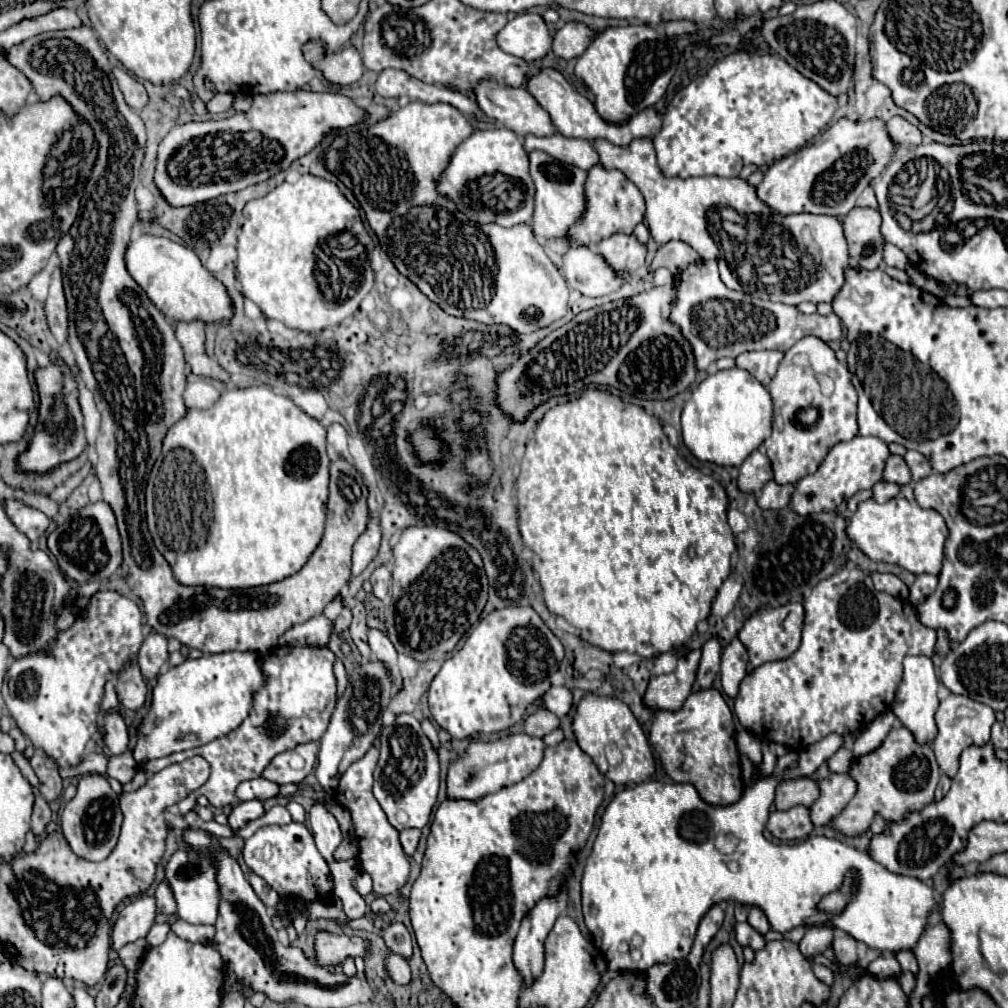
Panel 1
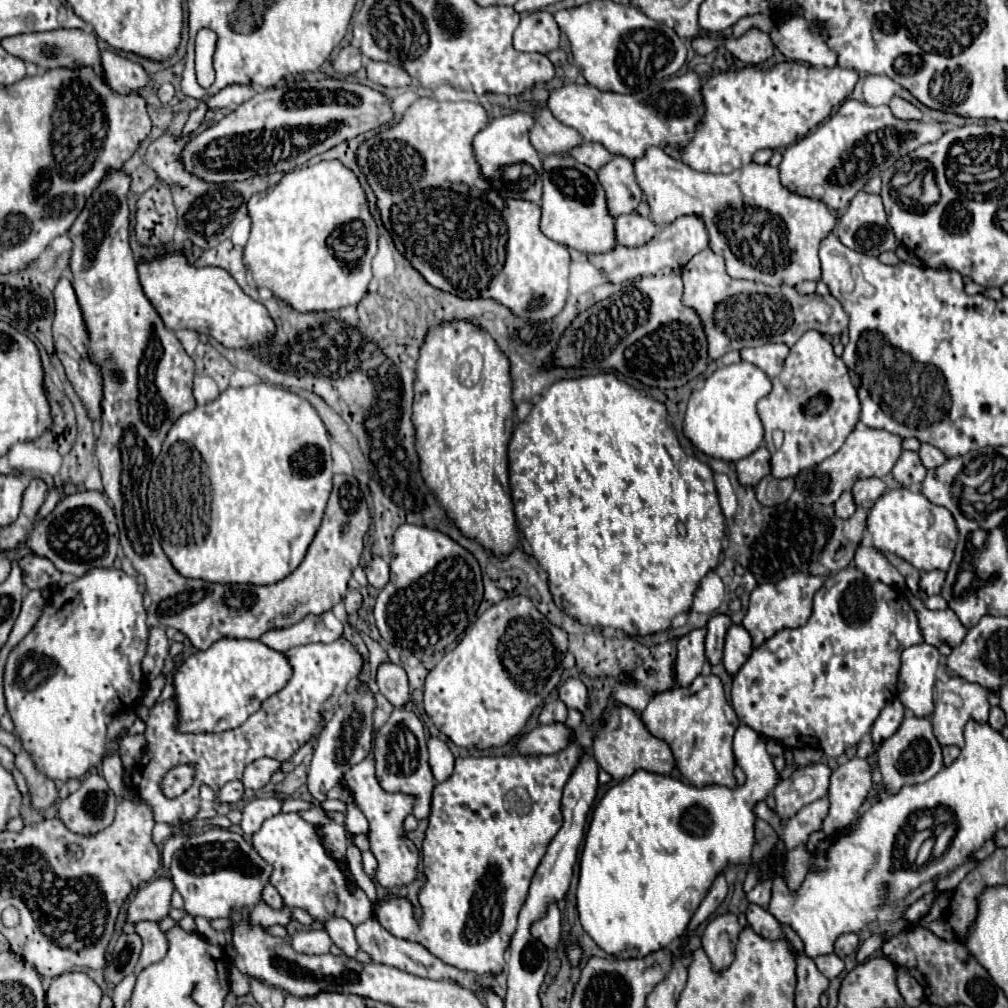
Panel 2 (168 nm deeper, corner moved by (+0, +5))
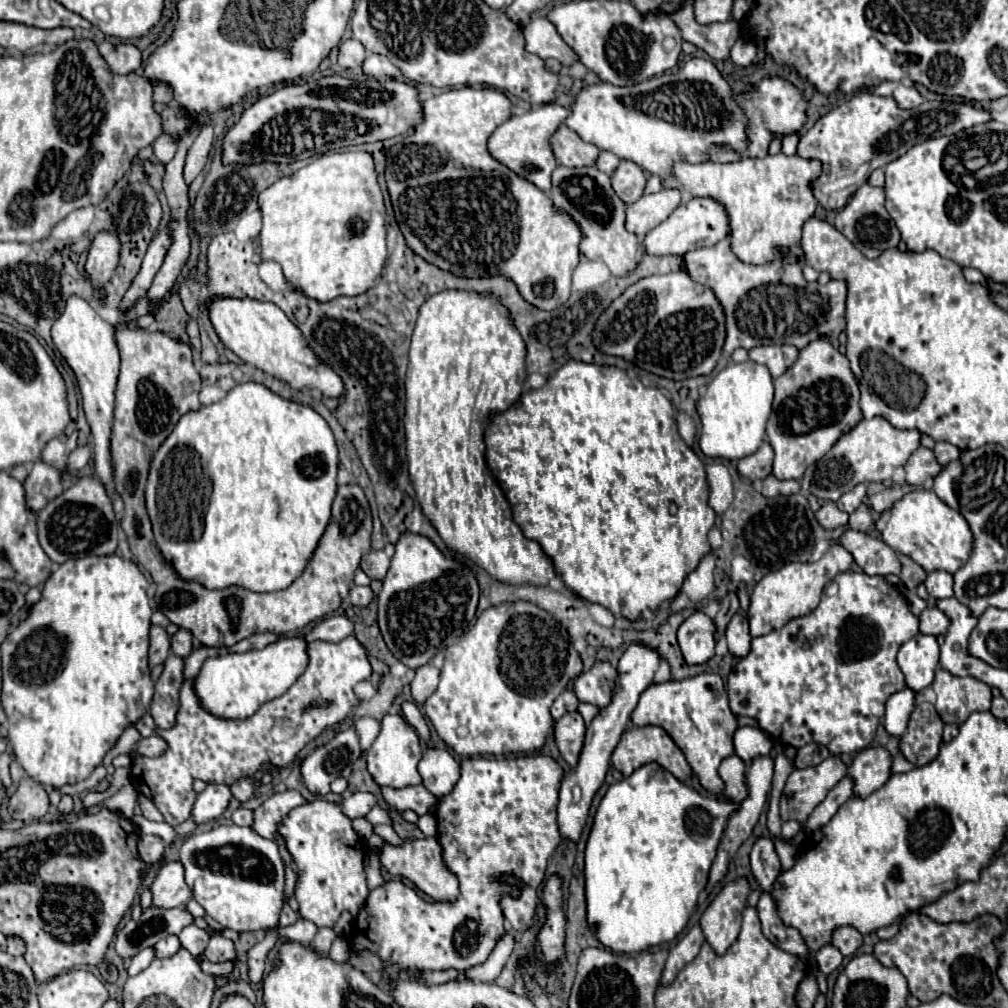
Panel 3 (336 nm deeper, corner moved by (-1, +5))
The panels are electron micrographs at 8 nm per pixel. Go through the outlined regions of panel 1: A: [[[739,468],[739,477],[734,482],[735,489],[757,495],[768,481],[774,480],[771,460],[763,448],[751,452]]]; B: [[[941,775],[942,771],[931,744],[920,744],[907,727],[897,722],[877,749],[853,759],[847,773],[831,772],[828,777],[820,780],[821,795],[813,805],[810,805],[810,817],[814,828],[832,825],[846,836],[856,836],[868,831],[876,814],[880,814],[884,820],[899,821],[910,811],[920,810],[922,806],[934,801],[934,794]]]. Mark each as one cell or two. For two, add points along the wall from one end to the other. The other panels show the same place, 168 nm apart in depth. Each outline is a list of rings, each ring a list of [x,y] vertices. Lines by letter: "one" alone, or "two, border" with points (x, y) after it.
A: one
B: two, border (848, 771), (856, 783), (856, 792), (844, 809), (831, 821), (831, 824)

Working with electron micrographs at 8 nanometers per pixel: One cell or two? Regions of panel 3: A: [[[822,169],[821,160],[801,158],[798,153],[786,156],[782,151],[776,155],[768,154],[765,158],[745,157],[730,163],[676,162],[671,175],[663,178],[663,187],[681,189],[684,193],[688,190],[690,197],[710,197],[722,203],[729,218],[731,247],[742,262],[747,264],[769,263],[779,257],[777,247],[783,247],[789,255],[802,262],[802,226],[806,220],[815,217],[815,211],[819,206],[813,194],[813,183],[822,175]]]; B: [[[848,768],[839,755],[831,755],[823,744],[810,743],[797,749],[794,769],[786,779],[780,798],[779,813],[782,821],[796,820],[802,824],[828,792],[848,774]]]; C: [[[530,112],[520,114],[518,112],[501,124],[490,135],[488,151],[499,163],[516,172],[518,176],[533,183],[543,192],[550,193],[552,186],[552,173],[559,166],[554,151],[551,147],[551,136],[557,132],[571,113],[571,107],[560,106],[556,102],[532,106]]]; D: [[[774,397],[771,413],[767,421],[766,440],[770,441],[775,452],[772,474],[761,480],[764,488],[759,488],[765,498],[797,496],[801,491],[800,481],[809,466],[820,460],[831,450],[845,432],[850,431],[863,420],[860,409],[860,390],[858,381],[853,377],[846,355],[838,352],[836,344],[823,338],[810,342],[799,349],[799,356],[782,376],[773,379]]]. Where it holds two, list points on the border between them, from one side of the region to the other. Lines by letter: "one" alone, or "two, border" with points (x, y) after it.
A: one
B: two, border (831, 755), (817, 765), (794, 768)
C: one
D: two, border (771, 474), (779, 479), (792, 478), (799, 482)

